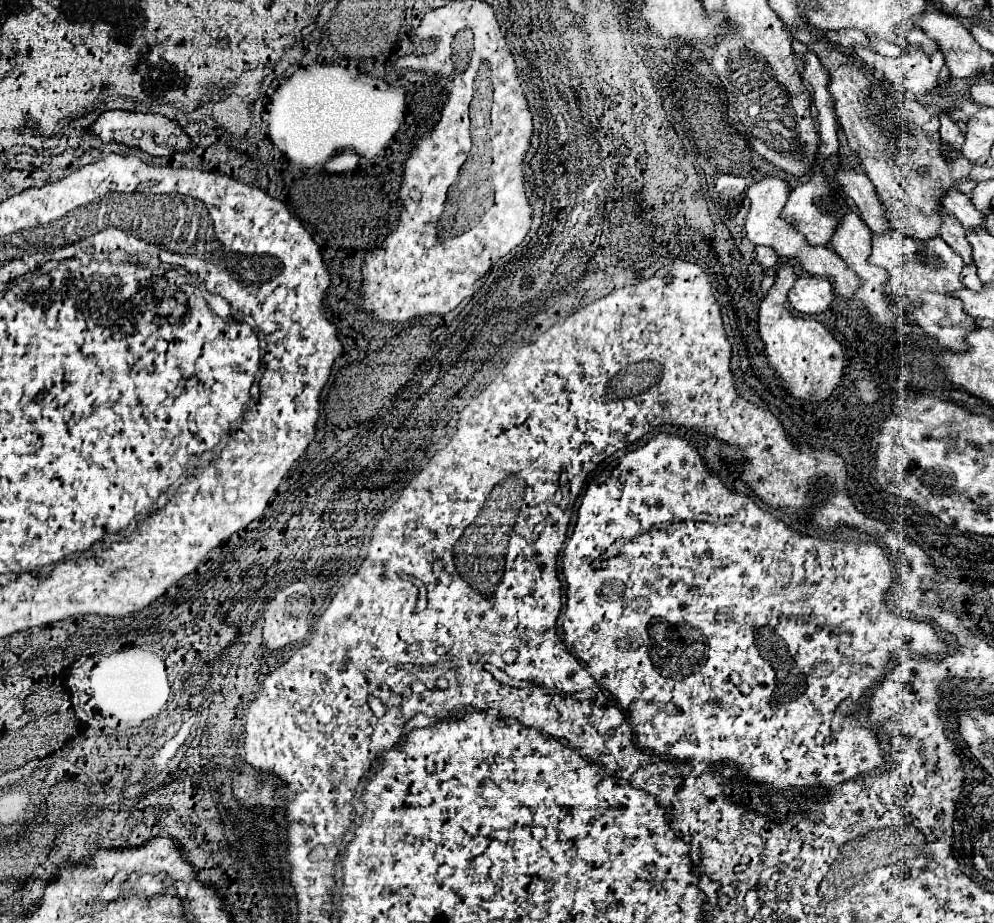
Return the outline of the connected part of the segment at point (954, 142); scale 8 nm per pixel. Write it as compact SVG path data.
M941 113L939 119L941 119L941 129L939 129L941 143L943 143L945 147L951 147L953 151L961 153L961 147L963 147L963 143L965 143L965 135L959 131L959 127L955 125L955 121L953 121L947 113Z

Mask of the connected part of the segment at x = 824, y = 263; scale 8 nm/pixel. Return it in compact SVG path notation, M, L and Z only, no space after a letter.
M767 177L759 183L753 183L747 191L751 209L749 209L747 221L745 221L745 235L749 235L749 241L755 247L758 245L772 247L781 259L797 261L799 267L803 271L807 271L809 275L829 279L833 283L833 293L839 295L841 299L845 299L845 301L853 299L855 291L861 287L861 281L843 263L843 259L837 259L837 255L833 255L833 251L829 247L813 247L813 245L805 243L805 239L801 239L801 235L797 235L797 231L793 231L793 225L789 225L785 219L781 219L781 209L785 207L785 199L789 197L789 191L791 191L789 185L783 179L775 179L775 177Z

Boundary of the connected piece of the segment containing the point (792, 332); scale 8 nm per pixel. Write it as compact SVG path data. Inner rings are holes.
M781 265L775 285L771 287L769 295L763 299L759 309L759 337L763 341L763 351L769 361L769 367L781 379L779 385L793 397L805 403L827 401L839 385L841 371L843 371L843 349L839 341L819 323L819 321L805 321L791 315L785 309L789 287L793 287L797 275L791 265Z

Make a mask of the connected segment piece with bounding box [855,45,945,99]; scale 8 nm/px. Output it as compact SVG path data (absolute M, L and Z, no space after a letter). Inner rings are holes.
M855 45L855 53L867 65L873 65L877 71L881 71L885 79L905 87L917 99L923 99L937 87L939 73L945 65L945 57L939 51L925 53L917 47L909 47L907 53L901 53L899 57L881 57L863 45Z

